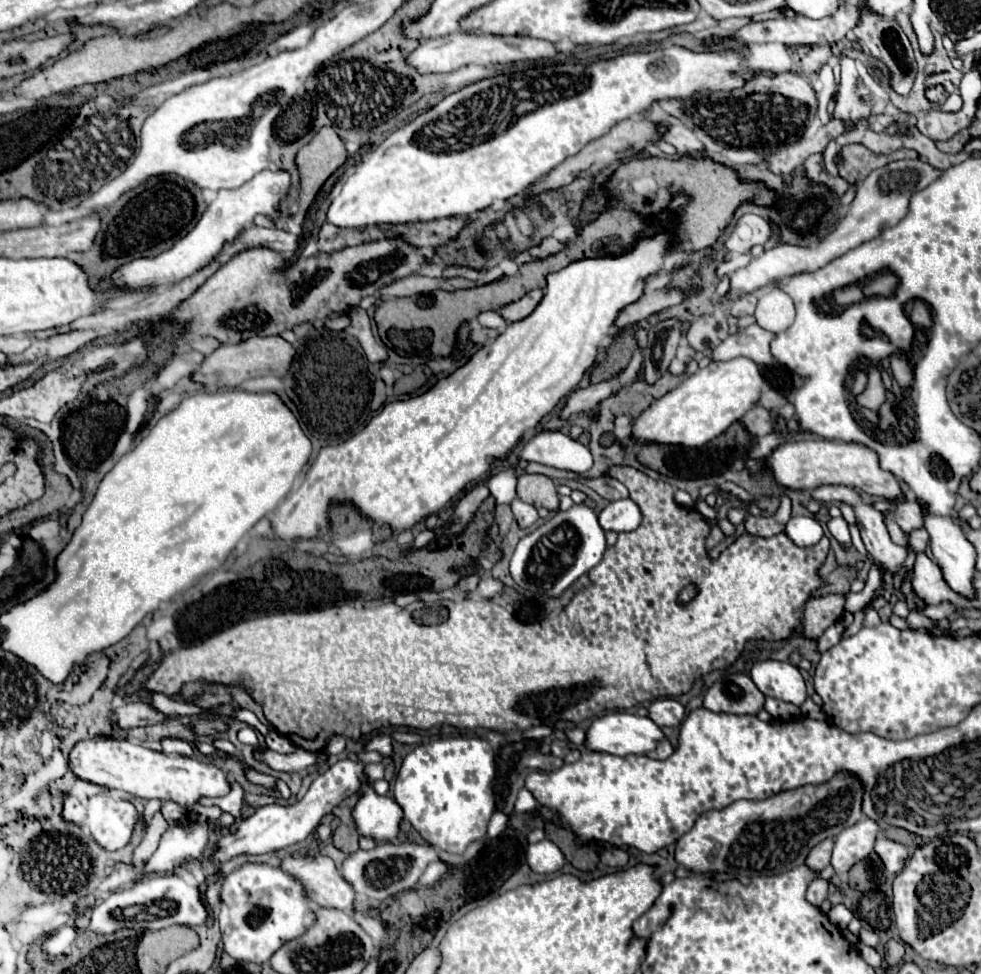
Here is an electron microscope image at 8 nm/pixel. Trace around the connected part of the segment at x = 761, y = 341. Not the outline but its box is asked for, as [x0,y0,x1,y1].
[713,325,775,367]

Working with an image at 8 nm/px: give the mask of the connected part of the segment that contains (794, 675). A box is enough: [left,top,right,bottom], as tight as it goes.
[751,661,807,705]

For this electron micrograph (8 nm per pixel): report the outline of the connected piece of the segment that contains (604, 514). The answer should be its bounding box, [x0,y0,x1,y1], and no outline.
[599,499,641,531]

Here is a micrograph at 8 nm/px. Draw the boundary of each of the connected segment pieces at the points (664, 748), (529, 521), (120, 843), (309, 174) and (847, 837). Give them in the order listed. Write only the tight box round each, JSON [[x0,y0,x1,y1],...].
[[649,739,673,759],[511,499,539,527],[61,793,139,851],[287,127,347,235],[831,817,879,875]]

